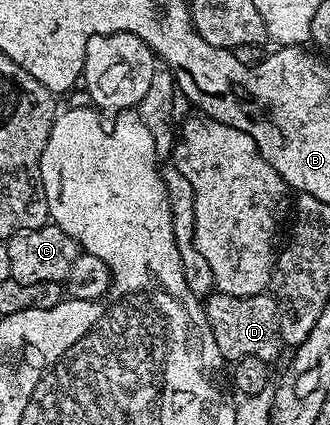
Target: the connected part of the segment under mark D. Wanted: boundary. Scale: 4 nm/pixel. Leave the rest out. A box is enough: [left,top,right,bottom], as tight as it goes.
[204,293,283,361]

